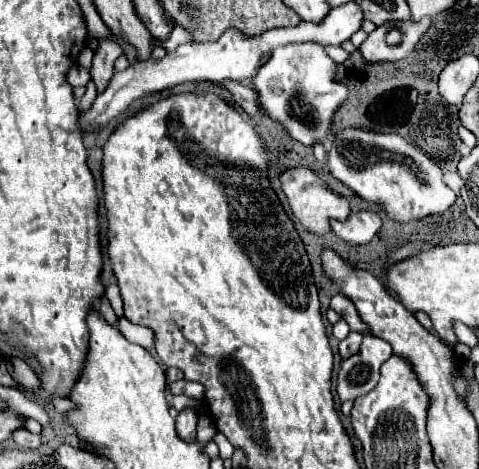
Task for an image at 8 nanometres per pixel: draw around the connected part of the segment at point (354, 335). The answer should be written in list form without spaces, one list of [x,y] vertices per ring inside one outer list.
[[[352,330],[352,332],[346,336],[346,340],[340,342],[340,356],[352,356],[352,354],[356,354],[358,348],[360,348],[360,344],[362,344],[362,338],[364,338],[362,332]]]

